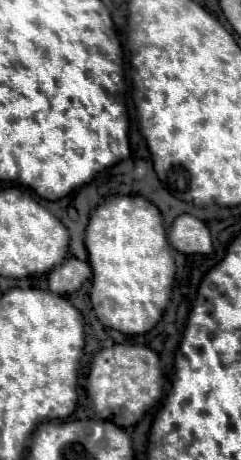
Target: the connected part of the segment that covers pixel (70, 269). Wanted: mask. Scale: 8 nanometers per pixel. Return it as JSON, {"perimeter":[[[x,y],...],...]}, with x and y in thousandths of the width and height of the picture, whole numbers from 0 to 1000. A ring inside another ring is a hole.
{"perimeter":[[[286,559],[270,572],[237,576],[203,593],[203,633],[237,637],[237,641],[286,641],[286,637],[320,633],[369,602],[378,602],[369,572]],[[261,633],[278,633],[278,637],[261,637]]]}

